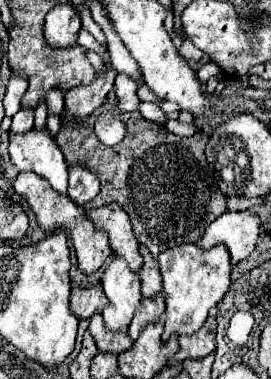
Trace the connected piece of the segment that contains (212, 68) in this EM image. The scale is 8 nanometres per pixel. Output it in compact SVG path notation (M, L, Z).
M208 63L208 65L204 65L196 75L198 75L198 79L200 79L202 83L206 83L206 81L208 81L210 77L214 77L214 75L220 77L220 79L224 79L224 75L222 75L222 71L220 71L220 67L218 67L216 63Z

